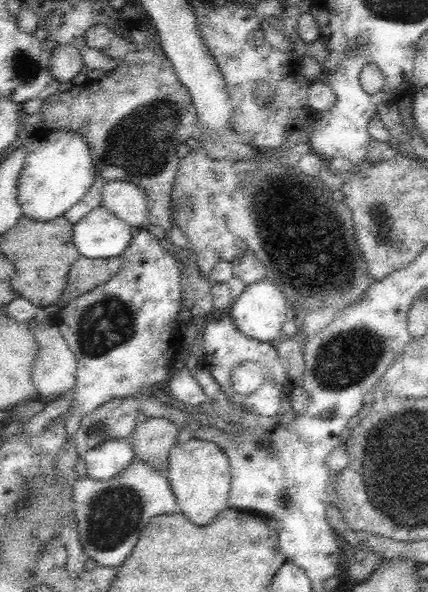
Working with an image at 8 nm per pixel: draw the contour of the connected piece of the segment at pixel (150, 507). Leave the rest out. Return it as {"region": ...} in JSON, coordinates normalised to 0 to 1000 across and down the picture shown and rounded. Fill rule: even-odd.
{"region":[[[313,774],[313,777],[283,799],[252,811],[222,811],[208,804],[182,807],[171,816],[173,877],[182,894],[185,910],[194,919],[194,931],[208,943],[220,944],[229,956],[276,959],[301,941],[332,894],[362,872],[388,867],[418,865],[409,831],[388,802],[362,789]]]}

